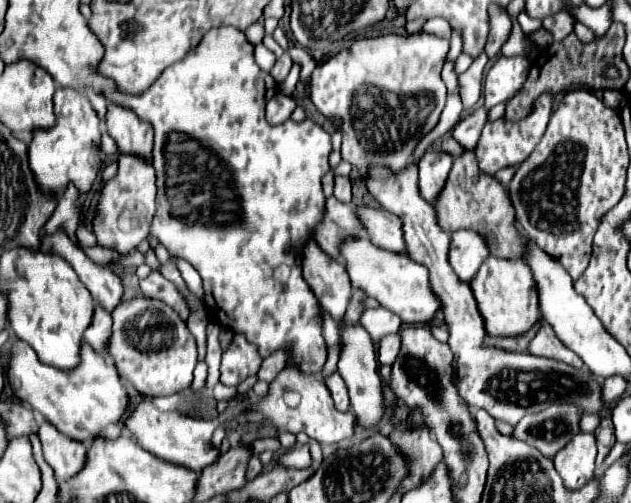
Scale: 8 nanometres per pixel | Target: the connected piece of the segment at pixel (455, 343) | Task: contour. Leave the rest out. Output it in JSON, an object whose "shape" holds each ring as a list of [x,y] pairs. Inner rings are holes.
{"shape":[[[410,162],[404,172],[394,174],[386,166],[368,166],[366,186],[370,194],[392,214],[400,216],[404,222],[404,240],[406,252],[420,264],[430,270],[432,290],[444,300],[444,320],[450,326],[450,350],[454,354],[454,384],[458,394],[470,404],[472,410],[484,408],[496,420],[504,420],[508,424],[518,424],[524,414],[540,412],[552,404],[580,404],[584,412],[602,410],[600,392],[602,382],[594,378],[588,368],[572,368],[558,360],[538,358],[532,354],[516,354],[504,352],[496,348],[482,348],[484,340],[484,320],[476,308],[476,300],[470,288],[470,282],[462,282],[450,262],[450,232],[444,232],[438,226],[436,208],[428,204],[418,192],[418,166]]]}

